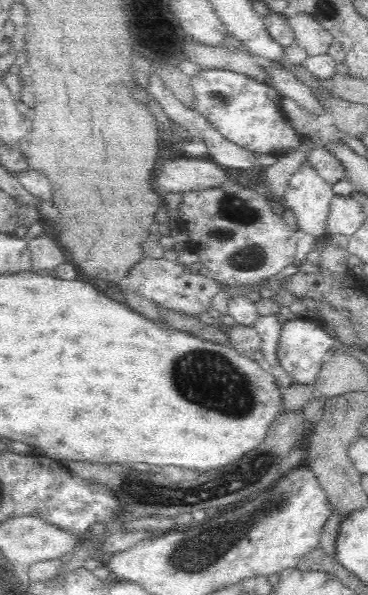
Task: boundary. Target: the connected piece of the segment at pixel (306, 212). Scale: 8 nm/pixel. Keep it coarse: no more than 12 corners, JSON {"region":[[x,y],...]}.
{"region":[[308,160],[290,178],[284,207],[298,236],[328,237],[333,186]]}

